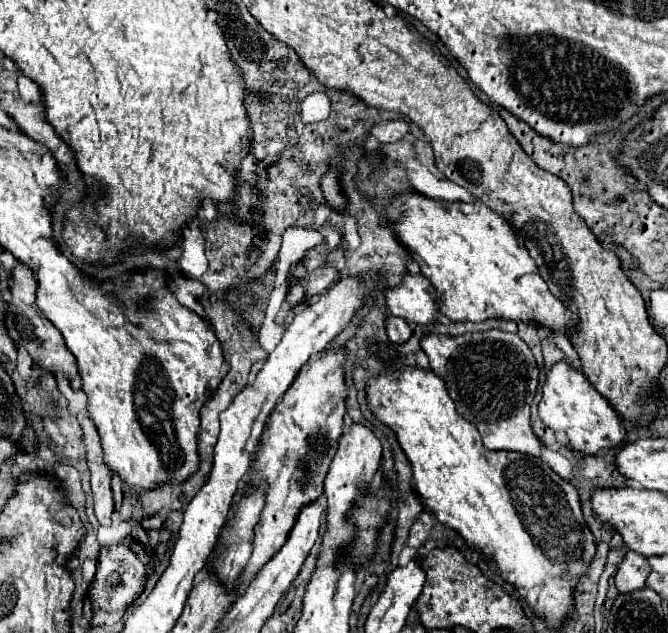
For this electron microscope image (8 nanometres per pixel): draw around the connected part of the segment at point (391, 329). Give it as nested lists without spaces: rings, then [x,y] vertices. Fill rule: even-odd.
[[[390,315],[390,317],[386,317],[386,333],[388,333],[390,341],[406,343],[412,335],[412,327],[406,321],[402,321],[400,317]]]

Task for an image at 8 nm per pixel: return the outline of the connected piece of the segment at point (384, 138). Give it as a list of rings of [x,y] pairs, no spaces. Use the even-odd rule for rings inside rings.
[[[382,121],[376,123],[370,133],[380,141],[380,143],[392,143],[392,141],[400,141],[404,139],[404,135],[408,133],[408,123],[406,121]]]

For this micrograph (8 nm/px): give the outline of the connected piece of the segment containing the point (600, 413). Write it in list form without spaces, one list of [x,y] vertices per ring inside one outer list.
[[[566,361],[554,363],[552,369],[548,371],[546,383],[542,387],[542,401],[538,407],[540,419],[554,431],[566,431],[570,441],[568,447],[578,453],[596,455],[600,449],[618,447],[626,435],[622,419],[612,409],[612,405],[588,383],[582,371],[574,369]]]

